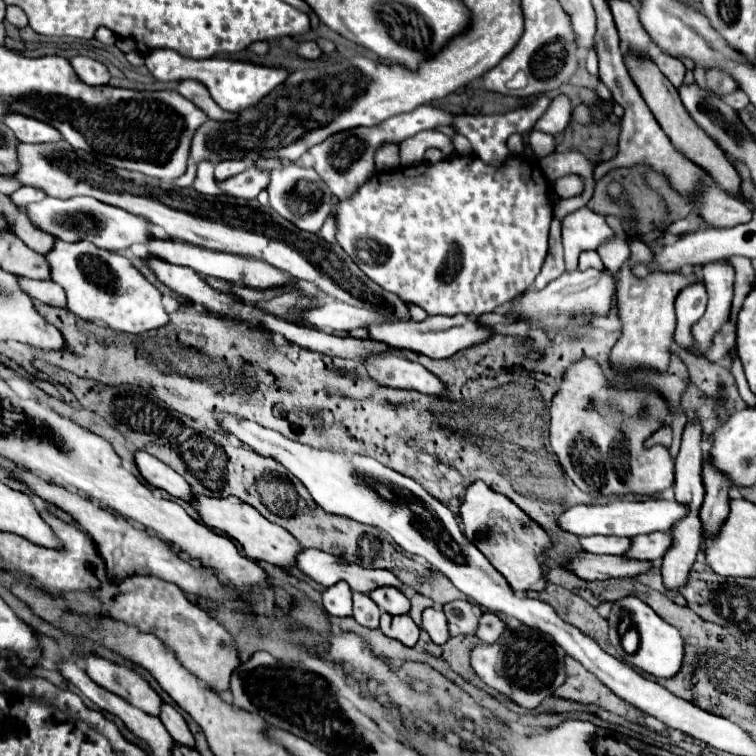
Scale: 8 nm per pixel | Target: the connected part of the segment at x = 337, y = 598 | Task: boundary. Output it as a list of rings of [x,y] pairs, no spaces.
[[[346,582],[328,586],[322,592],[322,604],[332,616],[350,616],[352,614],[352,590]]]

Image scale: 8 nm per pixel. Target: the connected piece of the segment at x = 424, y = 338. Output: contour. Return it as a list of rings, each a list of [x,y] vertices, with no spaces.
[[[456,314],[456,316],[428,316],[422,322],[414,320],[402,320],[402,322],[386,322],[386,324],[376,324],[368,326],[370,338],[380,340],[390,344],[392,348],[402,348],[402,350],[416,350],[420,354],[432,356],[432,358],[448,358],[476,342],[484,342],[490,334],[470,316]]]

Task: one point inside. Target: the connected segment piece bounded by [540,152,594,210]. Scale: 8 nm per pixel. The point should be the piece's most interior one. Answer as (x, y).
(555, 165)

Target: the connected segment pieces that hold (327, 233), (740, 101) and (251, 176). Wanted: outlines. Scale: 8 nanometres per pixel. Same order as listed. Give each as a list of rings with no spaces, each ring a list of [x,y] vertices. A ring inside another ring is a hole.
[[[330,212],[322,230],[320,230],[320,236],[326,240],[326,242],[336,242],[336,214]]]
[[[741,89],[725,96],[724,101],[736,111],[744,109],[750,103],[748,96]]]
[[[250,166],[248,170],[244,170],[242,174],[238,176],[232,176],[232,178],[226,178],[226,180],[216,180],[216,186],[228,194],[228,196],[234,196],[234,198],[246,198],[246,200],[252,200],[258,196],[258,192],[262,188],[268,186],[268,172],[262,172],[260,168],[256,166]]]

